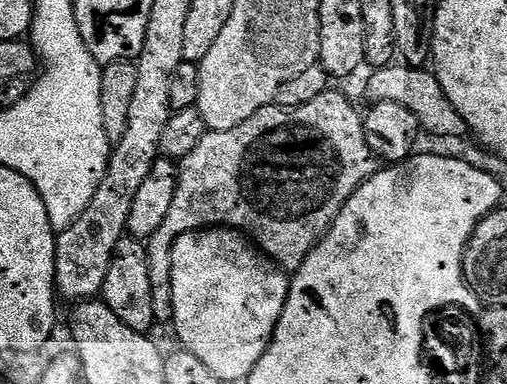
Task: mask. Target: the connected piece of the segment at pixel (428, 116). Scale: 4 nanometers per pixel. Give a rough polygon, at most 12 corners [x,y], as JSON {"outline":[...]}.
{"outline":[[393,63],[368,81],[369,102],[414,111],[432,137],[469,136],[427,68]]}

